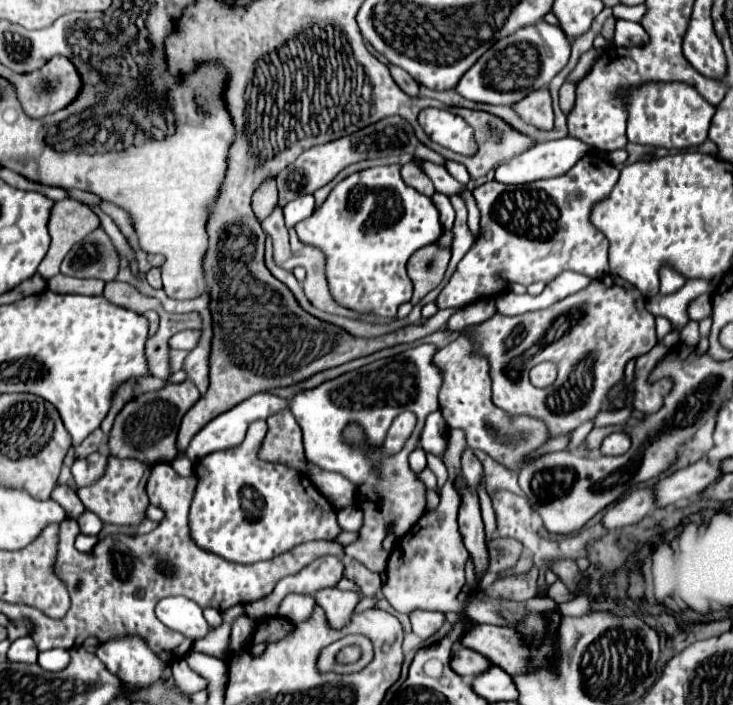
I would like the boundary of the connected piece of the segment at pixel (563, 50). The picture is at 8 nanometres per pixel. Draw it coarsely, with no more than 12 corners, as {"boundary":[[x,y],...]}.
{"boundary":[[563,29],[499,39],[459,81],[465,99],[513,105],[567,65]]}

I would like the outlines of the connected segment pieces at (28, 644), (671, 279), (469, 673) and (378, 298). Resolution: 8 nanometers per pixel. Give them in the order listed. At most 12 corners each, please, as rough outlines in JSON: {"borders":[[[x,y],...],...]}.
{"borders":[[[19,637],[7,651],[17,663],[37,663],[37,649],[31,637]],[[663,265],[661,295],[679,291],[685,277],[673,267]],[[463,645],[453,647],[451,669],[465,683],[491,661]],[[397,165],[333,187],[295,225],[335,303],[395,317],[405,265],[443,235]]]}

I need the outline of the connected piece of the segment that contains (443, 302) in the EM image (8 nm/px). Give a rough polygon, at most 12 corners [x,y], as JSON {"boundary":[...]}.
{"boundary":[[619,171],[473,189],[481,229],[439,309],[609,273],[589,213]]}

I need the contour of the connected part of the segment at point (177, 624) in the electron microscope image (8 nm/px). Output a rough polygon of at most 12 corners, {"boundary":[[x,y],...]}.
{"boundary":[[185,597],[161,599],[163,625],[197,641],[209,633],[201,607]]}

